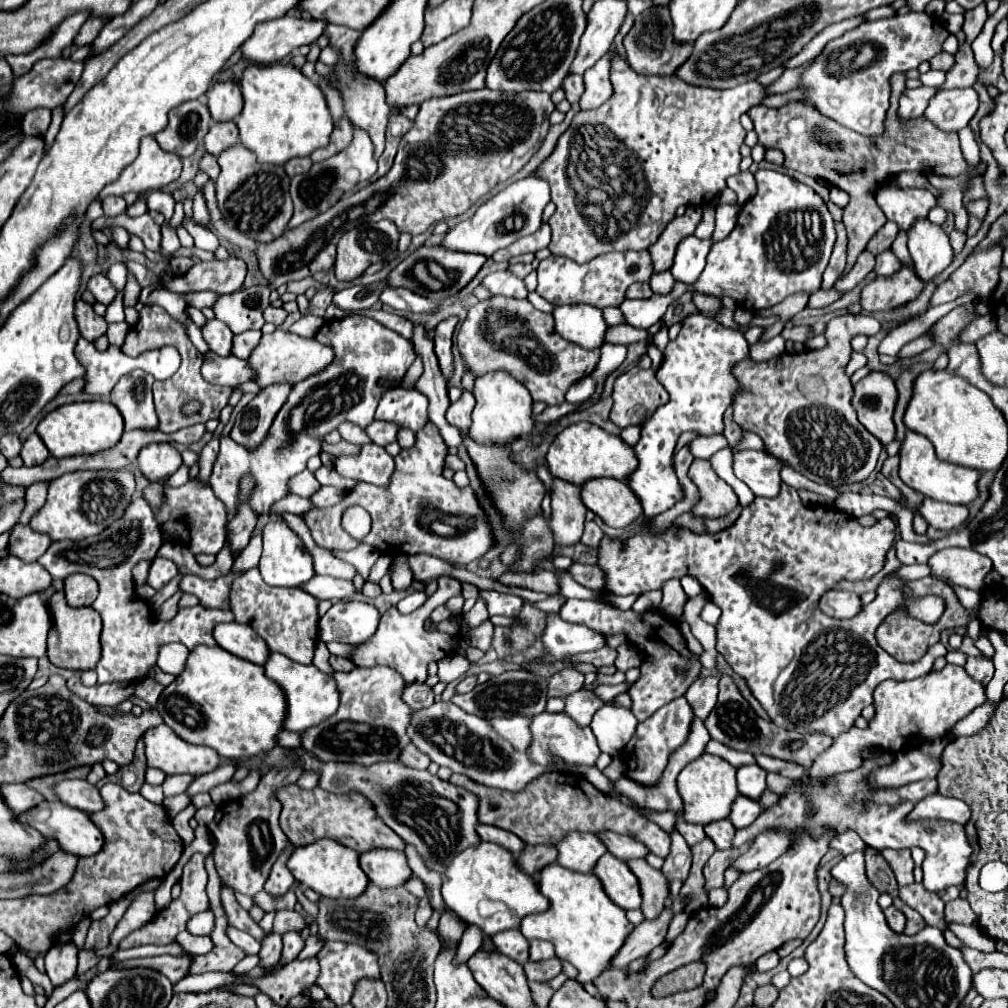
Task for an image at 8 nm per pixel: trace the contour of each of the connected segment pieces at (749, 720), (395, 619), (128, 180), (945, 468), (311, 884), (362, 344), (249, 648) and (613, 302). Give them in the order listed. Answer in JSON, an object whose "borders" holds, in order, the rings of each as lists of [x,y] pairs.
{"borders":[[[[721,676],[721,680],[719,680],[719,700],[717,700],[717,706],[713,708],[713,712],[707,716],[705,728],[709,730],[711,738],[723,742],[725,746],[729,746],[733,750],[751,752],[751,754],[767,754],[767,756],[773,756],[773,758],[805,764],[807,768],[813,764],[813,760],[821,752],[825,752],[833,744],[831,736],[789,732],[789,730],[783,730],[783,728],[775,726],[773,722],[767,722],[767,720],[759,718],[751,710],[751,706],[747,704],[747,700],[739,694],[737,686],[733,684],[733,680],[729,676]]],[[[397,608],[387,610],[381,616],[379,628],[373,634],[371,640],[365,644],[359,644],[351,652],[351,660],[359,668],[373,668],[377,666],[389,666],[397,670],[407,684],[411,682],[425,682],[427,680],[427,664],[431,660],[441,660],[451,654],[451,636],[445,632],[427,632],[423,626],[421,610],[415,610],[413,614],[401,614]]],[[[153,136],[141,140],[141,148],[137,160],[123,168],[121,176],[115,182],[109,182],[103,190],[99,200],[105,196],[123,196],[127,192],[145,194],[151,190],[159,190],[171,182],[175,182],[181,174],[181,158],[173,156],[159,148]]],[[[913,430],[905,432],[905,440],[901,442],[901,448],[899,448],[899,460],[901,460],[901,464],[899,464],[901,480],[909,488],[925,494],[927,498],[933,498],[939,502],[949,502],[949,504],[969,504],[971,500],[977,498],[977,482],[979,482],[981,472],[975,468],[965,468],[965,466],[957,466],[957,464],[939,460],[935,456],[931,442]]],[[[329,838],[317,840],[317,842],[307,844],[307,846],[293,848],[293,852],[287,860],[287,868],[291,870],[291,874],[295,876],[295,880],[301,886],[315,890],[319,896],[329,896],[329,898],[359,896],[361,892],[365,892],[365,888],[369,884],[369,878],[359,868],[359,854],[355,854],[353,850],[345,848],[339,842],[333,842]]],[[[349,316],[343,320],[329,320],[321,326],[315,338],[323,344],[333,346],[337,352],[337,360],[321,372],[321,376],[311,376],[301,384],[293,386],[287,402],[277,414],[265,444],[257,448],[257,452],[245,452],[245,448],[237,448],[229,436],[221,438],[221,448],[217,460],[213,464],[213,472],[209,476],[209,484],[217,498],[229,508],[233,514],[237,504],[239,480],[245,472],[253,472],[257,486],[251,496],[253,510],[257,514],[267,514],[271,506],[289,494],[287,480],[305,470],[305,464],[311,456],[321,450],[321,422],[353,422],[361,428],[367,428],[375,418],[377,400],[381,392],[387,388],[377,388],[377,380],[381,376],[389,380],[401,380],[407,368],[415,360],[415,350],[409,340],[399,336],[397,332],[381,326],[373,318],[367,316]]],[[[217,624],[213,628],[213,638],[223,650],[253,664],[263,664],[269,658],[269,648],[247,624]]],[[[627,250],[627,252],[609,252],[593,258],[587,264],[575,264],[569,258],[549,256],[539,262],[537,292],[551,304],[593,304],[595,308],[619,306],[625,300],[625,290],[633,282],[649,282],[653,274],[651,256],[647,250]]]]}

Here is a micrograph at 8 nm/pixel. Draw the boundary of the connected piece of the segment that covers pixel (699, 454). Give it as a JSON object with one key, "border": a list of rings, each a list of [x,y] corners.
{"border":[[[713,434],[713,436],[701,436],[691,442],[691,452],[695,458],[705,458],[709,460],[715,452],[727,448],[729,442],[723,434]]]}

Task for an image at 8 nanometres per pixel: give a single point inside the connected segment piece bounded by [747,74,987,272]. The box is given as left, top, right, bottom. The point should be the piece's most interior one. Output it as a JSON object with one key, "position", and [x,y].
{"position":[814,145]}

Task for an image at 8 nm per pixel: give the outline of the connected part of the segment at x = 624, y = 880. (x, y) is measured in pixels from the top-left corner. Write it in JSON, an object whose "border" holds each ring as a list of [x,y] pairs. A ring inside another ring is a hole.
{"border":[[[605,854],[597,860],[593,874],[605,884],[607,896],[623,910],[637,910],[641,906],[641,892],[637,878],[629,872],[623,860],[617,860],[611,854]]]}

